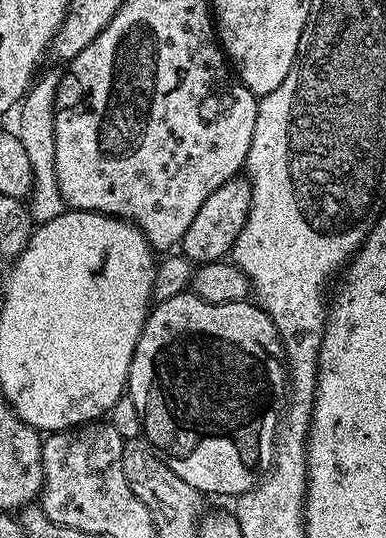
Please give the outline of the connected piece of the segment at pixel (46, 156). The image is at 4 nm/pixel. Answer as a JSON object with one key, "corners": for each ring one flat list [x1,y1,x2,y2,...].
{"corners":[[50,70,39,77,26,91,25,98,17,107,18,127,16,133,20,144,24,144,24,152,28,152,28,160,32,163,32,188,28,195,28,209,31,223,41,224,48,220,56,220,56,216,66,213,68,207,60,192,60,184,56,180,56,136,54,135,54,101,58,85,62,79,59,71]]}

